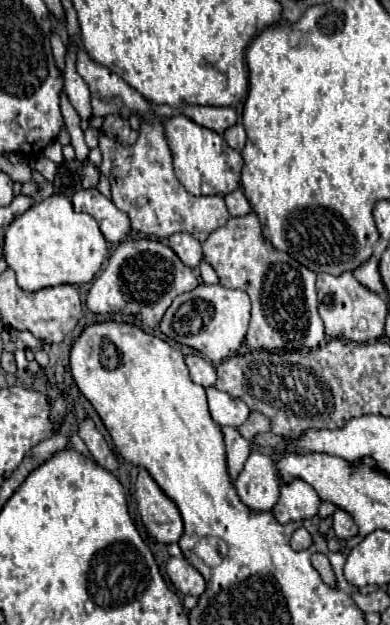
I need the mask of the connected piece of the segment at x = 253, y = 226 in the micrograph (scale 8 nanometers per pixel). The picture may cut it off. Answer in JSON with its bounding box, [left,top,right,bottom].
[202,212,324,350]

